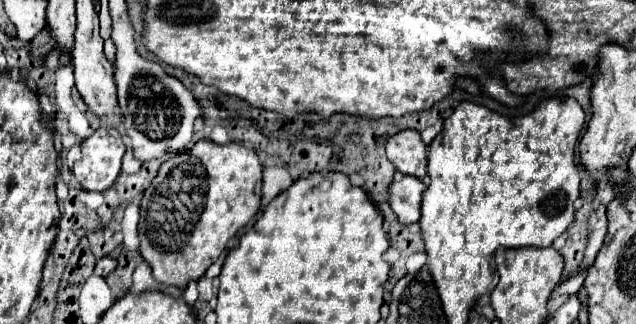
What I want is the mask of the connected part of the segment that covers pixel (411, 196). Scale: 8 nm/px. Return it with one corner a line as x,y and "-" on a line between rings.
404,176
390,186
390,206
398,216
400,224
412,224
420,220
422,192
426,184
414,176

